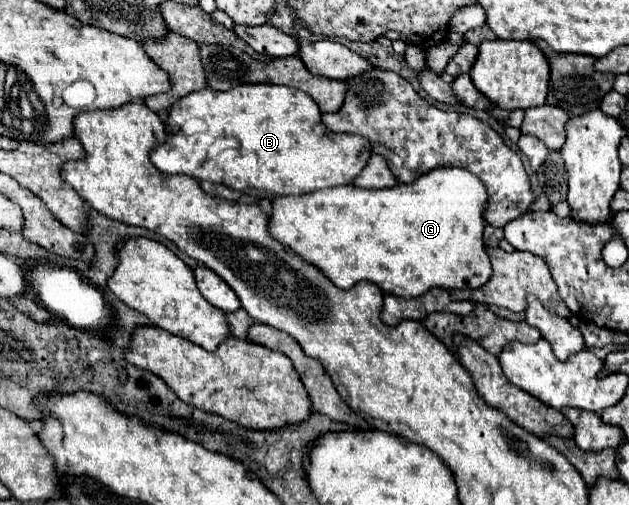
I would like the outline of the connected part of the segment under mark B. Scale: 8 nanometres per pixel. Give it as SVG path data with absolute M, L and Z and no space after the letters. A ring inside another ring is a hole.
M241 84L227 92L205 88L185 96L183 102L177 102L169 110L167 142L151 152L151 162L163 174L187 174L197 180L219 182L241 194L243 188L247 190L249 186L253 190L259 190L259 194L265 192L267 196L307 194L323 188L351 184L367 166L369 158L371 158L369 140L353 134L335 134L327 130L325 124L321 122L321 110L309 94L275 84ZM221 136L237 138L241 148L225 150L215 160L211 160L207 156L209 146Z

